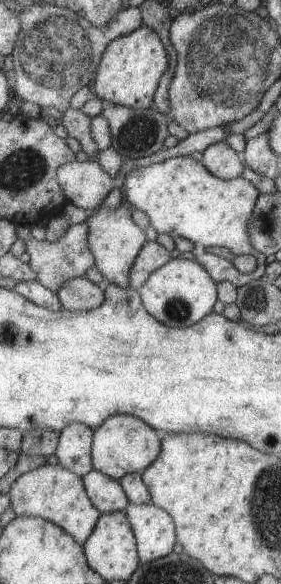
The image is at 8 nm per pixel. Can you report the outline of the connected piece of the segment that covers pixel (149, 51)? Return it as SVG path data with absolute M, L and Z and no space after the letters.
M138 27L126 35L113 39L103 51L91 82L93 94L105 102L140 110L156 104L155 88L159 77L167 69L167 53L153 29Z

